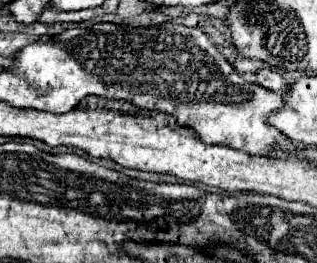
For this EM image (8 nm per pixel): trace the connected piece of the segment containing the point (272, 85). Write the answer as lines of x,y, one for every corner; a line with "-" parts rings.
266,68
256,72
256,84
264,86
264,88
268,88
272,92
280,92
280,94
284,94
288,90
288,82
280,74
276,74
272,70
266,70

